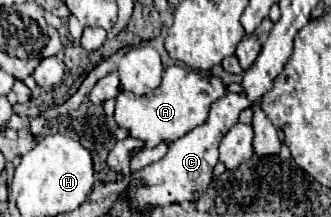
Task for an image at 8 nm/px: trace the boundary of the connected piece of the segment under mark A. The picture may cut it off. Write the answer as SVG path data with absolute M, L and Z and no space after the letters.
M169 66L163 72L163 82L159 88L151 90L149 94L137 96L133 92L121 90L117 94L115 106L115 122L131 132L133 138L145 140L147 148L157 146L159 142L173 142L193 128L201 126L207 120L209 108L215 100L225 96L225 84L217 76L203 76L197 70Z

